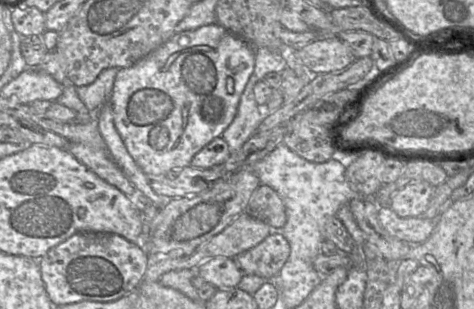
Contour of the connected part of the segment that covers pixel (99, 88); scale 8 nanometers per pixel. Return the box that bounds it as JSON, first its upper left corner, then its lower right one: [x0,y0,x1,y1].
[76,67,119,114]

